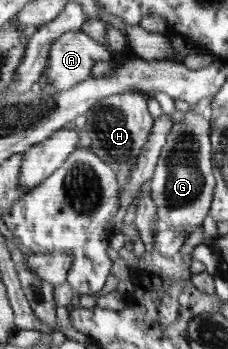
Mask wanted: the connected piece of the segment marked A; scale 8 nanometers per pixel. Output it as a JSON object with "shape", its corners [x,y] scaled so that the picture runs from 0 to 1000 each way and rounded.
{"shape":[[[320,86],[246,112],[215,149],[215,169],[211,198],[171,226],[175,246],[180,252],[228,246],[246,258],[272,261],[325,252],[325,244],[346,244],[360,232],[386,232],[404,221],[408,189],[430,175],[478,175],[487,149],[430,117],[386,106],[360,86]]]}

